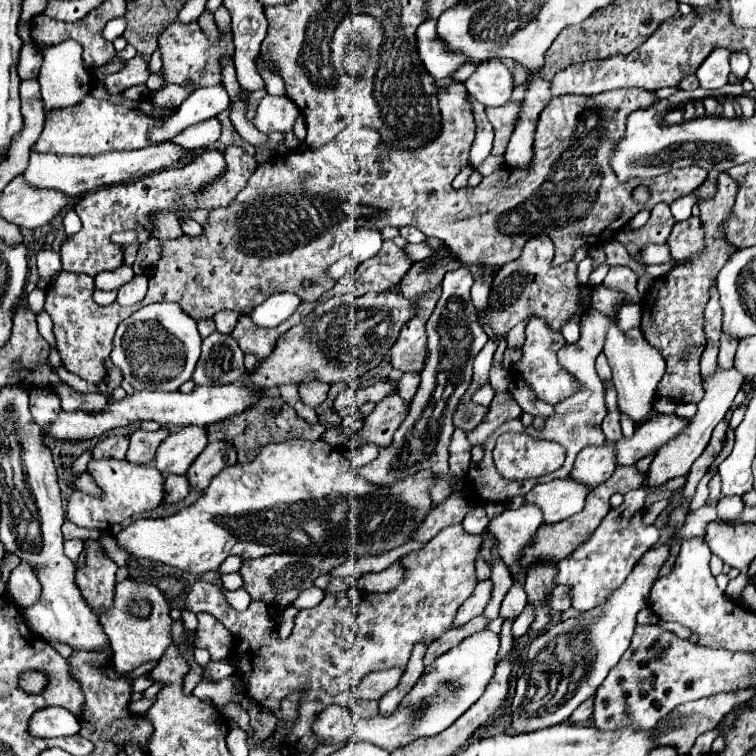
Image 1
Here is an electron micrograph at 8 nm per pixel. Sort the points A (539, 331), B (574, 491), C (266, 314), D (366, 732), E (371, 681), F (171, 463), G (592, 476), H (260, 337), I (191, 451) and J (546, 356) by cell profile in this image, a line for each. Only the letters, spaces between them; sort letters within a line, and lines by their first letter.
A J
B
C
D
E
F I
G
H

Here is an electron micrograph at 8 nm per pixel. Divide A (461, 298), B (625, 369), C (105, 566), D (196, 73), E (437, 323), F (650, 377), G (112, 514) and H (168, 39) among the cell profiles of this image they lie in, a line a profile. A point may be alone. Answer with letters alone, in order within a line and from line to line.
A E
B F
C
D H
G

